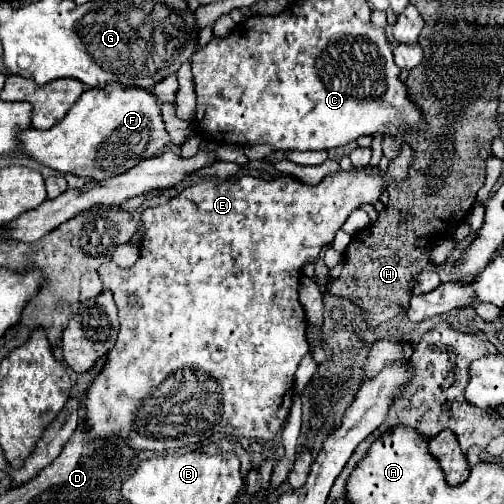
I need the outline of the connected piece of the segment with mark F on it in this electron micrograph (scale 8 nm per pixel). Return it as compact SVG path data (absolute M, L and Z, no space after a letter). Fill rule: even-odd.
M107 84L105 88L89 88L79 100L71 106L67 116L49 130L29 128L21 132L21 152L33 156L37 162L59 170L73 172L77 176L87 176L91 180L107 180L111 176L123 174L129 168L137 166L145 158L153 158L171 144L171 136L163 124L163 116L157 104L157 98L151 90L145 88L121 88L121 84Z

